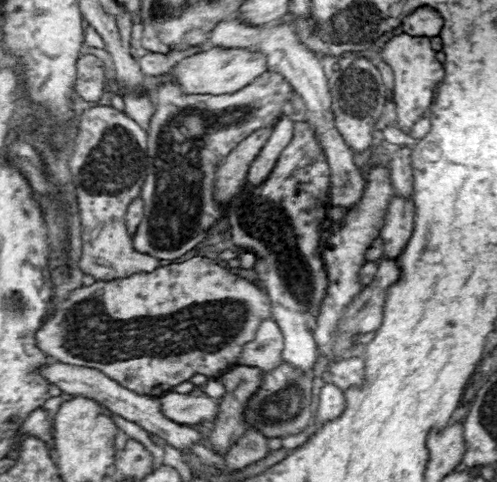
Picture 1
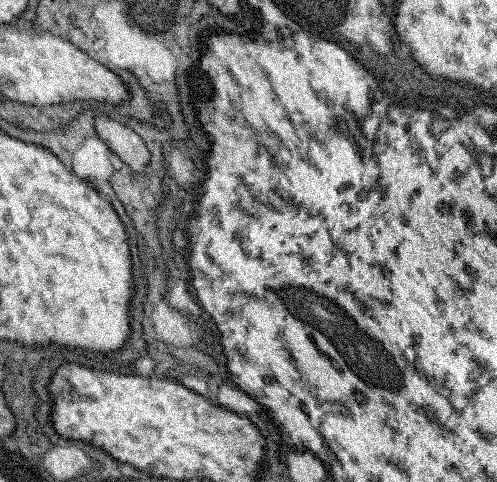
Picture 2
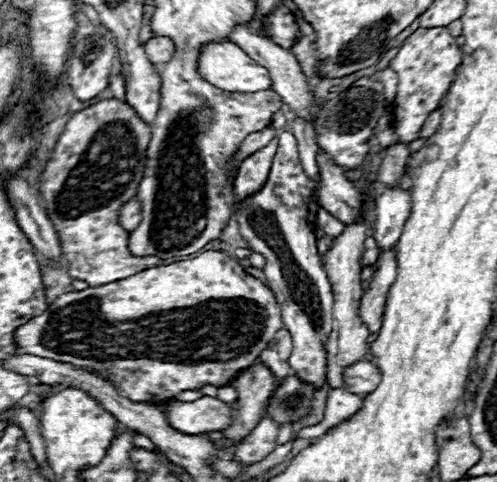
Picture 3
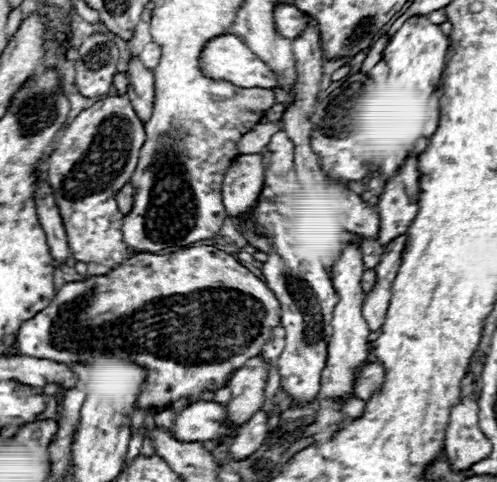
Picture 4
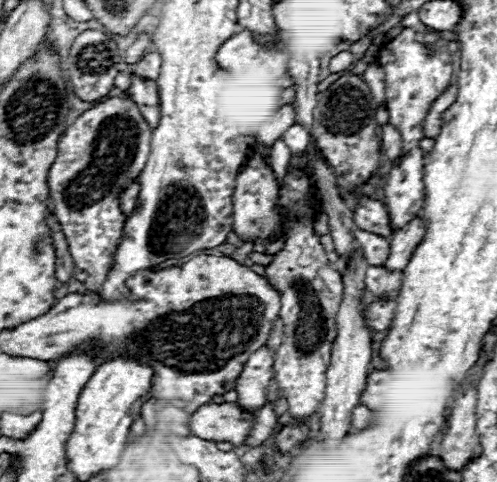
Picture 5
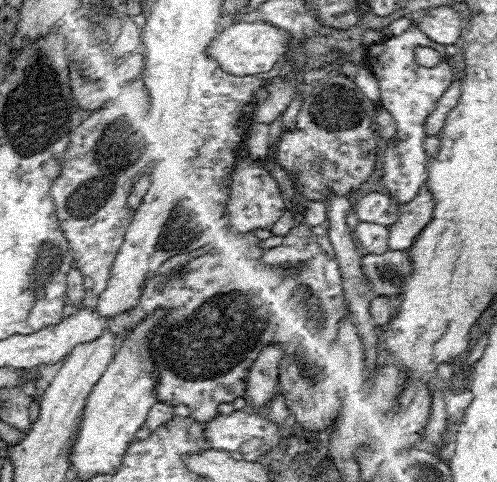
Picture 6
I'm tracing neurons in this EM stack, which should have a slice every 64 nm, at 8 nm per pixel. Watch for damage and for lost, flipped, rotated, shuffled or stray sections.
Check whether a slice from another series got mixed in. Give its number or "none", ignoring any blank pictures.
2

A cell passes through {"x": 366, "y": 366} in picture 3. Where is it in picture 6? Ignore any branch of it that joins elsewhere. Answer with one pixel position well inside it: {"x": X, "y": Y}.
{"x": 383, "y": 390}

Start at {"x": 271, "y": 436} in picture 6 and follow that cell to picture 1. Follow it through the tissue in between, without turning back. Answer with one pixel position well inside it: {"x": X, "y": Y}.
{"x": 185, "y": 410}

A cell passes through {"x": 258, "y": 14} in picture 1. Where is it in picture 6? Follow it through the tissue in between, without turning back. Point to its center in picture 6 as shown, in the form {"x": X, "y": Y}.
{"x": 290, "y": 14}

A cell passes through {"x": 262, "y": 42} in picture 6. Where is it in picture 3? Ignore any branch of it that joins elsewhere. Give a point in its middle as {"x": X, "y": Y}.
{"x": 229, "y": 69}

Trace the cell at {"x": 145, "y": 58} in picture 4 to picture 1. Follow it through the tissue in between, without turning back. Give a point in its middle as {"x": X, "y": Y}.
{"x": 153, "y": 65}

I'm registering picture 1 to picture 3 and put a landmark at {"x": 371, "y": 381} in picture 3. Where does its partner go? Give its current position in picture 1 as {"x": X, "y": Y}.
{"x": 366, "y": 382}

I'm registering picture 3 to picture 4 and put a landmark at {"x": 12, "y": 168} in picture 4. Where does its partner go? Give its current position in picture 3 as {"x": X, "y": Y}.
{"x": 0, "y": 190}

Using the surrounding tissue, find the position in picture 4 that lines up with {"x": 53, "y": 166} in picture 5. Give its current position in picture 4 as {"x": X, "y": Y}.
{"x": 52, "y": 158}

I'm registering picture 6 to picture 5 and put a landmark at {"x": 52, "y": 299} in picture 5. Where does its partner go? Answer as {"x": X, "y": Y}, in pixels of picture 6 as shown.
{"x": 64, "y": 308}

